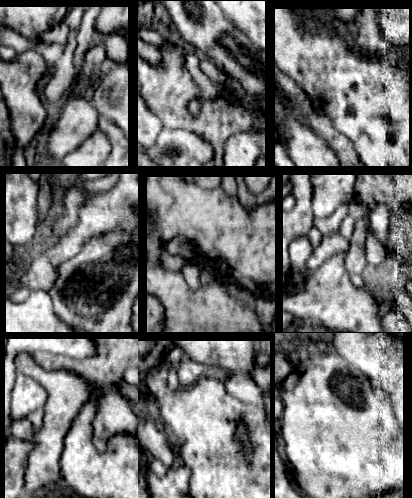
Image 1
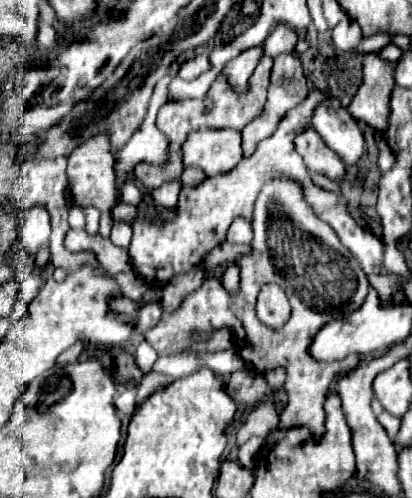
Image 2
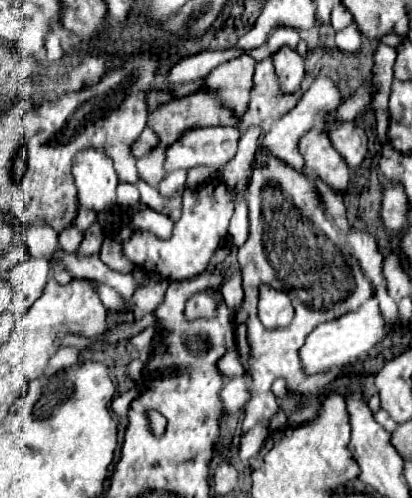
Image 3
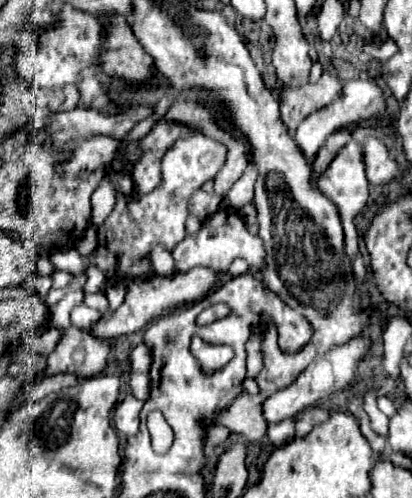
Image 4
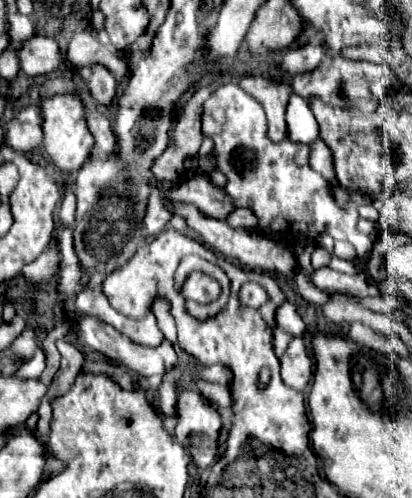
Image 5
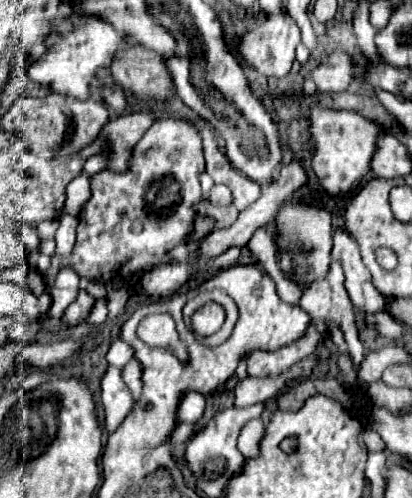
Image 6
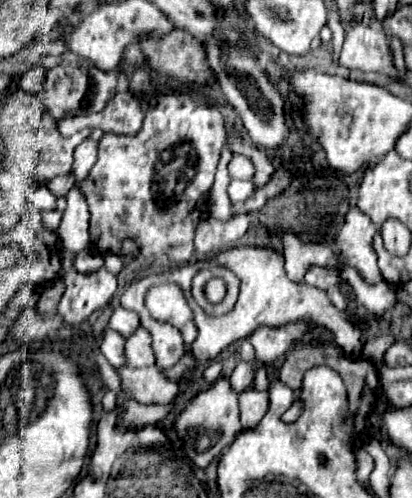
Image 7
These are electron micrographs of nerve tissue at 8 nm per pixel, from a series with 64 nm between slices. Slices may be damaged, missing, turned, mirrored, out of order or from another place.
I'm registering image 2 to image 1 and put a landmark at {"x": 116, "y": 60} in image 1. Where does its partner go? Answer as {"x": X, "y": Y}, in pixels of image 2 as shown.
{"x": 285, "y": 54}

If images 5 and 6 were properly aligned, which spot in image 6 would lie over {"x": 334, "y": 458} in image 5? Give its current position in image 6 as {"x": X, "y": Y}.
{"x": 82, "y": 493}

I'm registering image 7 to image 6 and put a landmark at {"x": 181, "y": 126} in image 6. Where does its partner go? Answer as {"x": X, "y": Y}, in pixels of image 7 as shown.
{"x": 199, "y": 95}

